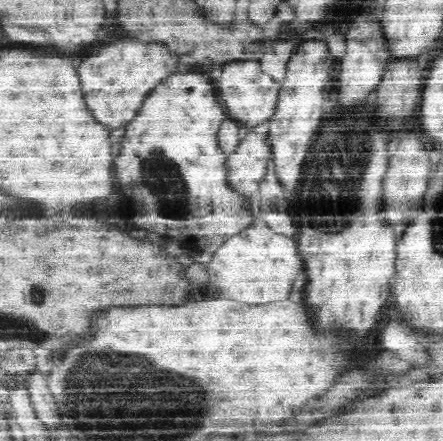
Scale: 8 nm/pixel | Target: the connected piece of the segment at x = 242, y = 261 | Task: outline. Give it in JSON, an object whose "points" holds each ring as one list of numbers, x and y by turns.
{"points":[[256,219,250,227,229,237,211,254,208,261,207,279,222,289,228,299,244,301,248,305,272,303,290,297,296,277,305,270,298,240,274,233,262,219]]}

